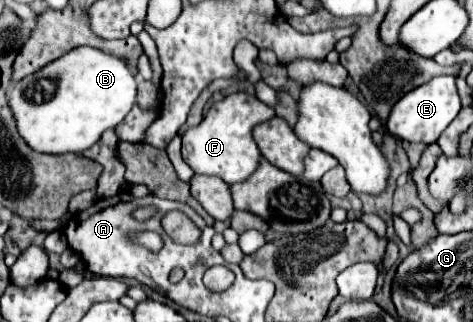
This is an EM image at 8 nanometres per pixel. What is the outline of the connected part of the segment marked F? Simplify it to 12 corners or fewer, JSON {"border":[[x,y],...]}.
{"border":[[247,92],[215,102],[183,134],[195,174],[247,180],[253,126],[275,116]]}

